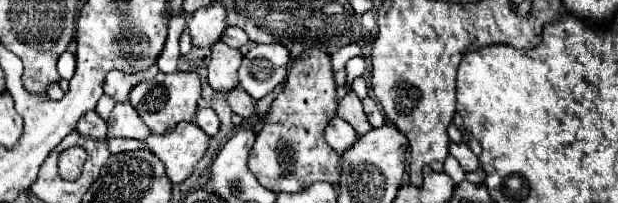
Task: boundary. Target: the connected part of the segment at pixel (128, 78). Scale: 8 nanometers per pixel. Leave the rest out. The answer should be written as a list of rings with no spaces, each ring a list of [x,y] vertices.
[[[152,64],[148,70],[142,70],[142,72],[134,72],[134,74],[126,74],[126,72],[120,72],[120,70],[112,70],[108,72],[106,76],[106,82],[104,82],[104,92],[110,94],[116,102],[124,102],[130,94],[130,90],[140,84],[140,82],[148,82],[152,80],[154,76],[158,74],[158,66]]]

